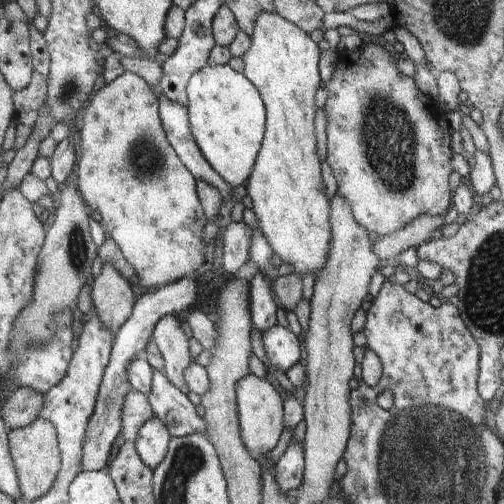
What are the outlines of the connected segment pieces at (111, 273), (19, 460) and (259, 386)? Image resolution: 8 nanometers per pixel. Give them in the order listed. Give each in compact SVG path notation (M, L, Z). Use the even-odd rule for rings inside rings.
M104 263L101 274L94 278L92 286L87 290L87 297L90 300L88 304L95 307L101 324L114 335L114 338L120 327L128 320L137 300L132 285L110 263Z
M38 417L32 424L17 429L8 429L9 451L15 464L17 481L26 502L38 500L52 485L61 467L61 450L57 432L51 420Z
M252 373L243 376L235 386L237 411L239 416L239 429L241 439L248 452L256 458L259 454L270 452L280 436L283 426L283 401L280 394L265 378L258 378Z

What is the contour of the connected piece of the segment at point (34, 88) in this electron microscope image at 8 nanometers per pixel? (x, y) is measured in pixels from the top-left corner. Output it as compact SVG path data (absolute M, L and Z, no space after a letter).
M33 71L30 84L24 90L13 91L15 113L12 121L16 122L13 148L16 151L25 145L26 139L33 132L36 119L40 114L39 110L47 99L47 92L47 78L37 71Z

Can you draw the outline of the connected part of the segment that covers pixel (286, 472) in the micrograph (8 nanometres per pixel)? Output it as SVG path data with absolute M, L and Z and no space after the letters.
M291 440L284 454L275 462L275 477L278 486L288 493L292 488L300 487L303 483L305 458L301 443Z

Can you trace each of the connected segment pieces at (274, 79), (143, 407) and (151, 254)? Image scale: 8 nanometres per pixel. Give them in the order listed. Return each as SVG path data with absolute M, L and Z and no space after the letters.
M261 12L255 22L250 48L243 56L243 75L256 87L262 97L265 111L265 135L253 171L245 184L252 198L252 210L256 216L258 230L272 250L283 262L293 268L291 274L301 278L316 275L327 263L331 243L329 199L326 197L320 169L321 160L316 152L315 116L320 107L316 103L316 92L322 88L318 73L321 51L316 43L295 24L288 22L277 12Z
M131 388L123 406L121 433L125 440L134 443L140 428L154 416L148 397Z
M126 71L101 88L96 87L96 91L78 120L82 129L75 169L78 192L86 205L101 214L100 223L107 236L120 247L144 290L151 292L180 279L196 278L200 266L206 264L204 227L208 220L196 192L195 176L168 142L151 86L136 73Z

